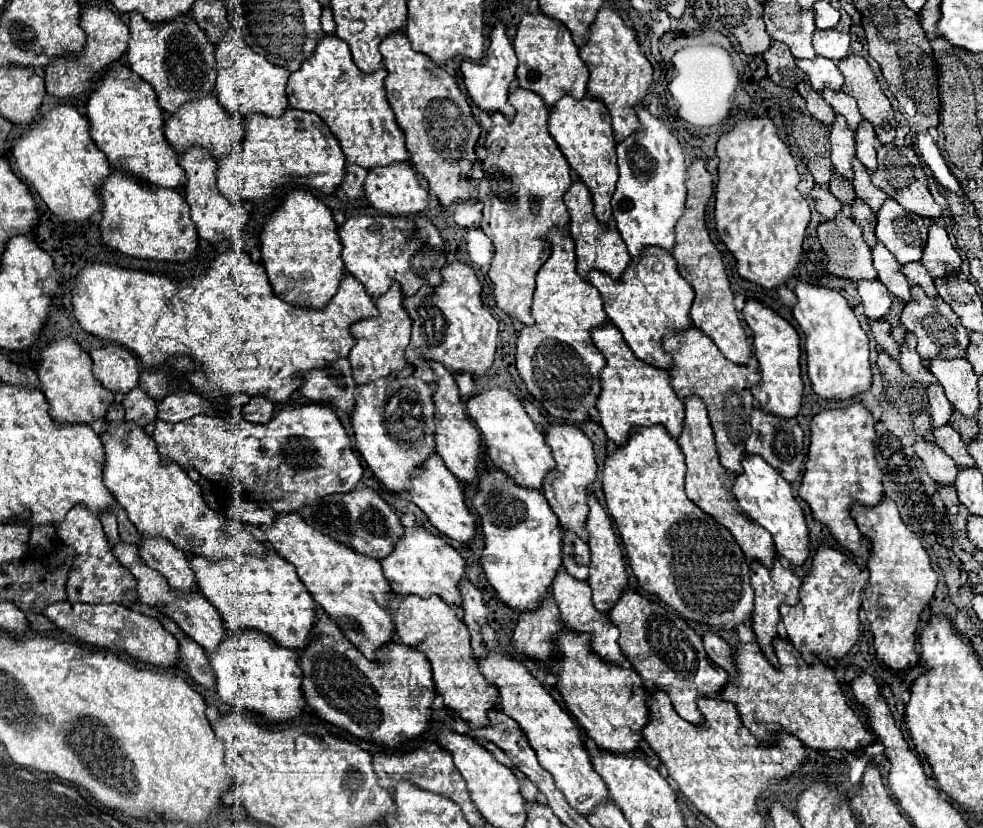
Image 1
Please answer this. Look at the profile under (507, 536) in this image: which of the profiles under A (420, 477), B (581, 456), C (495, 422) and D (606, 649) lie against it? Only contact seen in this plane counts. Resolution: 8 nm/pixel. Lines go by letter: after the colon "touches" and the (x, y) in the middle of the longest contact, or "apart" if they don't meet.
A: touches (477, 517)
B: touches (552, 510)
C: touches (515, 482)
D: touches (554, 579)

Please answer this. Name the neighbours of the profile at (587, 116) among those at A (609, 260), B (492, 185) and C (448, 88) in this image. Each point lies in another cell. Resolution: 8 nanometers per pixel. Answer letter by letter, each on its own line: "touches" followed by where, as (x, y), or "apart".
A: touches (592, 202)
B: touches (558, 145)
C: apart

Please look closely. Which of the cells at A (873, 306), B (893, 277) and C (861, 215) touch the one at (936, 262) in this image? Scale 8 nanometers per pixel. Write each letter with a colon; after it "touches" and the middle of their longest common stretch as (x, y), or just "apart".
A: apart
B: apart
C: apart

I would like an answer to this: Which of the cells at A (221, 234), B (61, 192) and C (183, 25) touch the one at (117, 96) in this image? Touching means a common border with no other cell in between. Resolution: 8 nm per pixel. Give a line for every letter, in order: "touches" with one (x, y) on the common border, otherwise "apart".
A: touches (184, 172)
B: touches (96, 145)
C: touches (151, 87)

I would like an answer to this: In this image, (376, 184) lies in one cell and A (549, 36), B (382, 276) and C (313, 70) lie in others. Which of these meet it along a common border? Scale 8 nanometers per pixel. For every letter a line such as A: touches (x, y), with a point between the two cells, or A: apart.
A: apart
B: touches (401, 216)
C: touches (389, 164)

